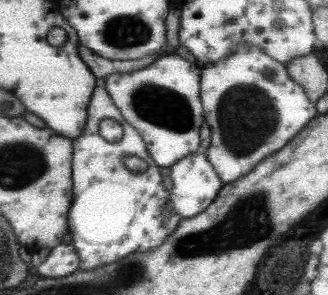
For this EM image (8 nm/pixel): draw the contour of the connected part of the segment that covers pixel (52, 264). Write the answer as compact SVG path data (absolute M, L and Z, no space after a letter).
M61 244L51 250L47 259L39 266L39 274L45 278L69 276L81 269L81 258L73 245Z

